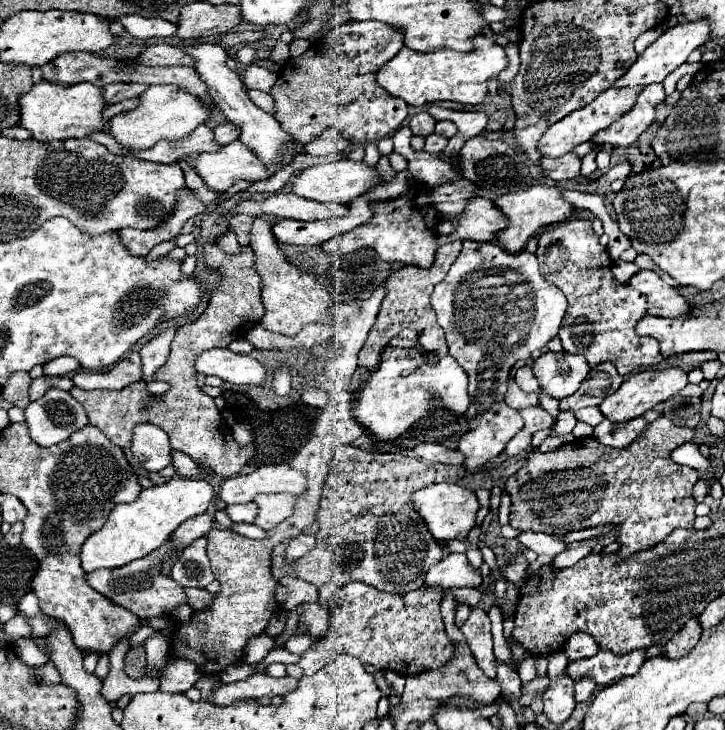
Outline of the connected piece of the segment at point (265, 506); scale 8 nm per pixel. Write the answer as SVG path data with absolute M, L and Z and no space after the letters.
M279 493L279 495L259 495L255 497L255 503L259 507L259 515L255 523L261 529L273 529L281 521L285 521L293 513L295 505L295 495L289 493Z

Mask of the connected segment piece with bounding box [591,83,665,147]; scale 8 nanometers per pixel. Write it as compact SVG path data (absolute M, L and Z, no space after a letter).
M657 83L651 87L645 87L645 91L637 99L637 105L629 113L619 117L609 129L597 133L591 139L591 143L597 143L597 145L609 143L609 145L617 145L617 147L633 145L637 141L637 137L653 123L655 107L663 101L665 101L663 85Z

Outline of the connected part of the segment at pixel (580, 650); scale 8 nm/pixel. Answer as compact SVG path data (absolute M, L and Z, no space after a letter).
M575 633L575 635L567 641L567 645L565 645L565 649L563 649L563 653L565 653L565 657L567 657L569 661L583 659L583 657L591 657L591 655L595 655L597 651L599 651L599 645L595 645L593 637L589 637L587 633Z

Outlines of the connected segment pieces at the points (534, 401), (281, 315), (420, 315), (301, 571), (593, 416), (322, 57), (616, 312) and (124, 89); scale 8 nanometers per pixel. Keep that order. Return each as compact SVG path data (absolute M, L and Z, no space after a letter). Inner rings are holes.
M513 377L509 379L509 389L507 389L507 395L505 395L505 403L507 403L509 407L515 407L515 409L541 407L539 397L541 397L541 393L523 393L523 391L517 387L515 379L513 379Z
M255 217L253 229L251 229L251 249L255 251L255 257L257 257L255 269L263 279L263 305L267 309L265 317L259 321L263 329L269 329L281 335L297 335L303 325L327 319L329 309L333 305L331 295L323 285L317 283L313 275L301 273L287 261L285 253L281 251L281 245L275 241L271 233L271 223L263 217Z
M449 241L449 243L441 245L439 251L437 251L437 259L435 259L431 269L403 267L403 269L399 269L397 273L393 273L387 279L387 283L385 283L387 295L385 295L385 299L381 303L381 309L379 309L379 315L377 315L373 327L369 329L369 337L365 339L363 349L359 351L359 367L361 369L365 369L365 371L377 369L377 365L381 361L383 349L389 345L389 341L395 335L399 335L401 329L415 329L415 331L419 331L419 343L421 343L423 353L437 353L439 357L447 355L445 333L443 333L441 325L437 323L437 317L435 317L435 311L431 309L431 301L429 299L431 299L431 293L433 293L435 285L445 279L449 267L457 259L461 245L463 245L463 241Z
M341 445L333 451L329 473L323 483L319 509L315 515L315 521L319 521L321 525L315 535L317 543L295 563L297 577L317 587L321 607L325 607L329 613L331 609L339 609L339 589L353 581L373 585L387 593L407 593L423 585L427 571L443 559L443 547L439 541L435 541L435 537L431 537L427 525L423 525L423 519L411 505L411 495L417 489L433 483L435 467L415 457L365 451L355 445Z
M599 407L579 409L579 411L575 411L575 417L577 417L577 421L583 421L583 423L587 423L587 425L591 425L591 427L599 425L599 423L605 419L605 417L599 413Z
M347 21L317 43L325 43L327 51L323 53L319 47L309 47L303 55L289 59L271 89L277 121L284 131L297 142L309 143L325 129L335 127L353 145L377 141L397 131L409 113L409 105L403 99L391 97L375 79L377 71L403 47L403 33L381 21ZM336 33L350 38L345 38L344 43L341 39L341 43L333 47L333 40L338 40L338 36L333 39ZM387 45L397 45L397 49ZM317 69L325 69L325 73L315 73Z
M571 219L547 229L539 237L537 259L541 275L559 287L569 301L563 327L558 332L567 353L585 355L589 367L611 361L621 375L629 375L643 367L653 367L665 359L661 355L659 341L635 333L635 325L647 315L647 297L639 291L627 289L627 283L619 283L613 277L611 257L599 243L591 221Z
M113 83L113 85L103 87L103 93L107 95L105 101L109 103L119 103L131 97L139 97L143 91L147 91L147 87L139 83Z

